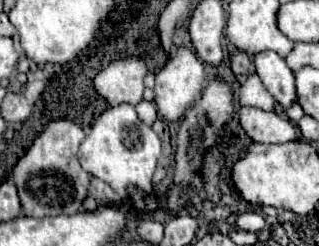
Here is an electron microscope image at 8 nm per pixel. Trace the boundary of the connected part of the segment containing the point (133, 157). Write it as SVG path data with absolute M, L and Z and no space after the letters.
M123 103L107 109L97 117L93 127L89 129L89 135L79 147L79 163L85 171L109 183L123 199L127 199L127 185L135 185L139 189L137 199L141 199L153 189L151 177L155 173L159 153L161 141L155 131L137 117L133 105Z

